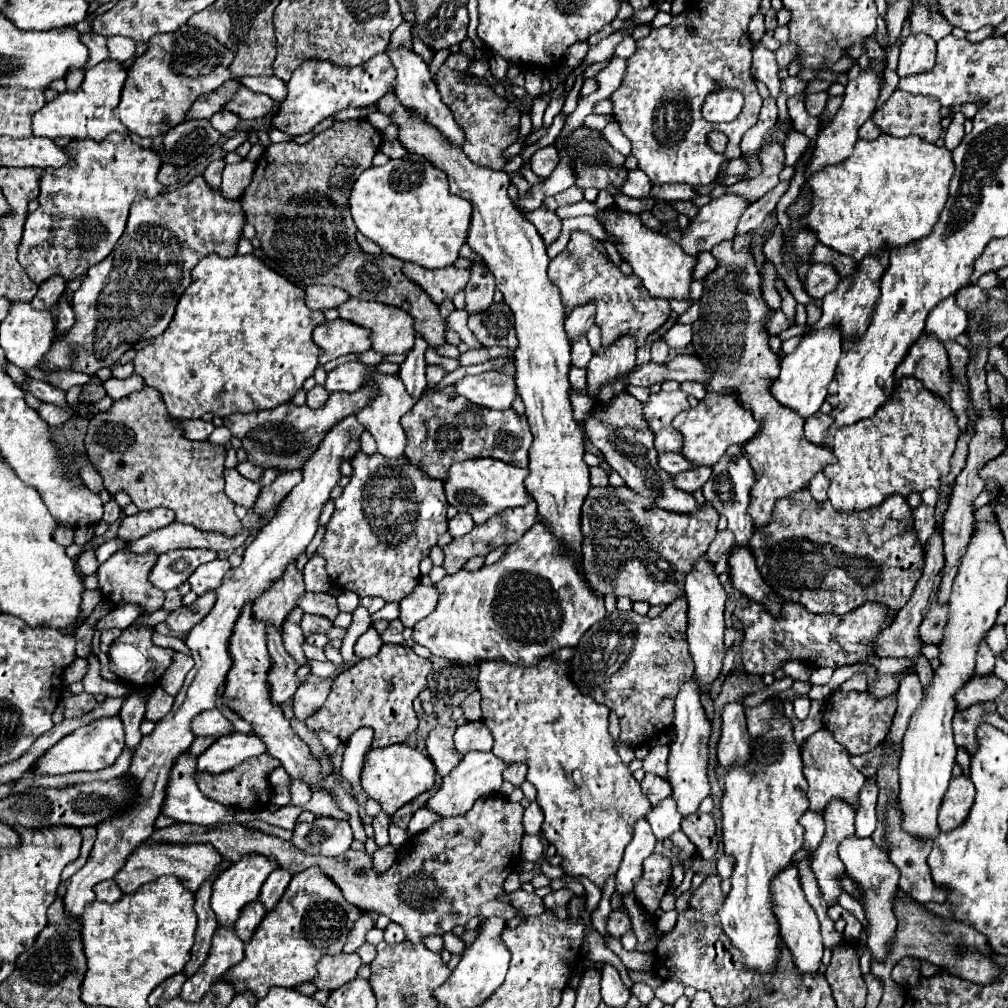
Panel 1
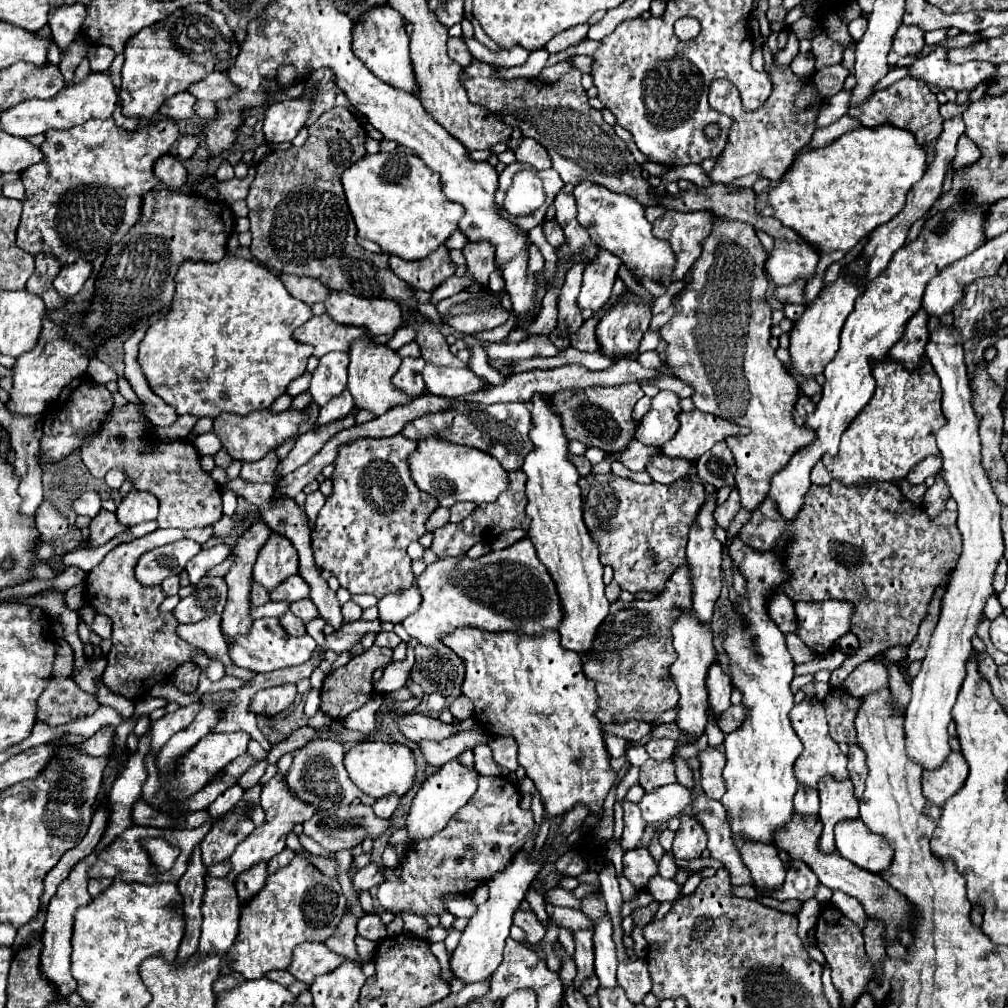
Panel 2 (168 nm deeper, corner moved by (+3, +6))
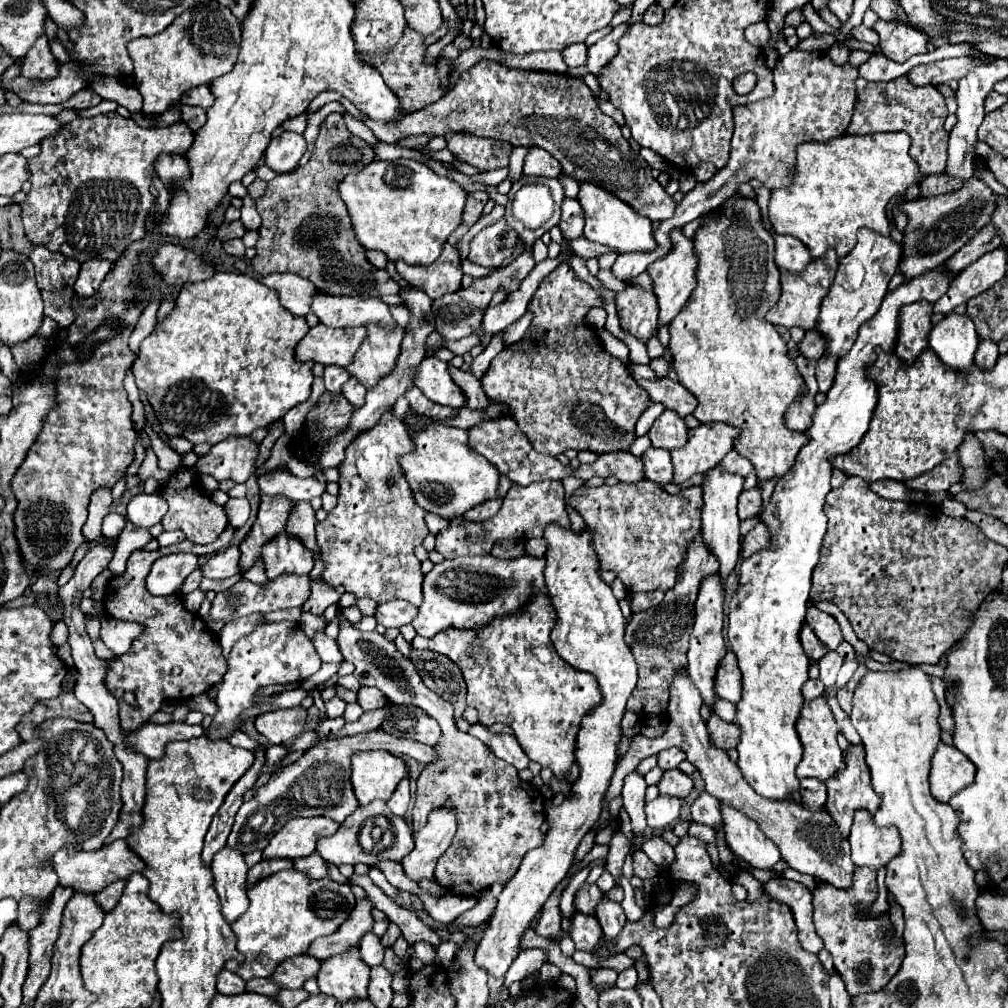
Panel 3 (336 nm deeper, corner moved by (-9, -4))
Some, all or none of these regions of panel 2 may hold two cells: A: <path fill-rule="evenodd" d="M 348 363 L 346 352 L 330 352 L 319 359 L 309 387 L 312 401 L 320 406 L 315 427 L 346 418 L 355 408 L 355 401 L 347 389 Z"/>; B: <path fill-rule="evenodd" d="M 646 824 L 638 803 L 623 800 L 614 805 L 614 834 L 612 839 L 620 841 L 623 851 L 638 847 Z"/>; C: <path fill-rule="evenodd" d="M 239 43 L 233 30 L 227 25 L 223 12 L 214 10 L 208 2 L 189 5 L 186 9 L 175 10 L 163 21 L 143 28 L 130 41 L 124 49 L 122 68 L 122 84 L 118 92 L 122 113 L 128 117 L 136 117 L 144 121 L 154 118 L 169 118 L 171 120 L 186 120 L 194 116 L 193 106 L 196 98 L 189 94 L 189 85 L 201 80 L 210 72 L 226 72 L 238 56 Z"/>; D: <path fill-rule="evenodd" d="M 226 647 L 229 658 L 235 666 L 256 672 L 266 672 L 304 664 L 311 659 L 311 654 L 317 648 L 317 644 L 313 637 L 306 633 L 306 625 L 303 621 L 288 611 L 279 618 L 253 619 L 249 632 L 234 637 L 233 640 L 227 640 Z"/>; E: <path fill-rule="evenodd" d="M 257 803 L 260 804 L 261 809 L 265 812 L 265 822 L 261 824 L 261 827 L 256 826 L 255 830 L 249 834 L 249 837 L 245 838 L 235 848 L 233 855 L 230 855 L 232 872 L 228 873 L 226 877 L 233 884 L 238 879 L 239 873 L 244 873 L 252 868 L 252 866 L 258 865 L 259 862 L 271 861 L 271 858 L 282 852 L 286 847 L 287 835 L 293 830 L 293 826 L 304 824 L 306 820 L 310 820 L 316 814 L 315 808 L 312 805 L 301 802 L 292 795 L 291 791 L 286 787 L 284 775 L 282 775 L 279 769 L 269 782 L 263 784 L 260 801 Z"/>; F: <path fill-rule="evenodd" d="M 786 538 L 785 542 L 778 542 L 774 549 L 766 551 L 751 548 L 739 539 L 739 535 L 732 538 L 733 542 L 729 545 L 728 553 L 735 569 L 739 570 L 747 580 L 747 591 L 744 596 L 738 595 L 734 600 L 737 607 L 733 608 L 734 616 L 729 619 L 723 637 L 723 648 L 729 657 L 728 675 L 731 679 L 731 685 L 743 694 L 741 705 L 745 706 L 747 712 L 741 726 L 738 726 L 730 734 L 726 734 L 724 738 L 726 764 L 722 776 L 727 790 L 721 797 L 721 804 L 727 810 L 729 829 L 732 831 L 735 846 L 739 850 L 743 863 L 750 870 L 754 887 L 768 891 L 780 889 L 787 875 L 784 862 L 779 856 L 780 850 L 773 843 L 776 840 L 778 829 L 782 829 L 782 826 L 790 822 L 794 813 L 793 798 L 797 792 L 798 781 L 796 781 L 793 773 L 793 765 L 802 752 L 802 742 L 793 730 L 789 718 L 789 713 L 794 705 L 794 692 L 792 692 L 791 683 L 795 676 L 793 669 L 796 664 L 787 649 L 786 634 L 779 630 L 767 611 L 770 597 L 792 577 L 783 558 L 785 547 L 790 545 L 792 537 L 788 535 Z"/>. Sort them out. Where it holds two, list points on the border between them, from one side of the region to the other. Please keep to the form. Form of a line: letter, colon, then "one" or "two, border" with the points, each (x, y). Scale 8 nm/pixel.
A: two, border (346, 389), (333, 397), (320, 406)
B: two, border (623, 801), (621, 804), (623, 829), (619, 839)
C: two, border (186, 91), (179, 91), (171, 95), (158, 108), (158, 115)
D: two, border (279, 618), (278, 620), (282, 627), (289, 634), (295, 636), (306, 633)
E: one
F: two, border (732, 833), (735, 832), (742, 839), (772, 844)

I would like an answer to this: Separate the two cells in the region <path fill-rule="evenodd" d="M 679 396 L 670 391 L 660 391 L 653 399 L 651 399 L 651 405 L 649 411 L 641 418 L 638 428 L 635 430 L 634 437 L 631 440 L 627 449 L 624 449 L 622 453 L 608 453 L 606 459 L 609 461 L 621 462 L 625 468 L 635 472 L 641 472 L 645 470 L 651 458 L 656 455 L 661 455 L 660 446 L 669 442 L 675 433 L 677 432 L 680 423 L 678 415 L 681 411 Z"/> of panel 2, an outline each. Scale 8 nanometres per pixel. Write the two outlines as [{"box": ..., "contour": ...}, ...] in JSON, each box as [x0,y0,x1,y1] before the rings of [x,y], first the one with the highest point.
[{"box":[634,391,680,447],"contour":[[[660,391],[651,399],[649,411],[641,418],[634,438],[653,447],[660,447],[669,442],[680,426],[679,401],[679,396],[676,394],[670,391]]]},{"box":[606,437,661,472],"contour":[[[633,437],[627,449],[624,449],[622,453],[608,453],[606,459],[621,462],[629,470],[641,472],[645,470],[651,458],[661,454],[660,447],[647,446]]]}]

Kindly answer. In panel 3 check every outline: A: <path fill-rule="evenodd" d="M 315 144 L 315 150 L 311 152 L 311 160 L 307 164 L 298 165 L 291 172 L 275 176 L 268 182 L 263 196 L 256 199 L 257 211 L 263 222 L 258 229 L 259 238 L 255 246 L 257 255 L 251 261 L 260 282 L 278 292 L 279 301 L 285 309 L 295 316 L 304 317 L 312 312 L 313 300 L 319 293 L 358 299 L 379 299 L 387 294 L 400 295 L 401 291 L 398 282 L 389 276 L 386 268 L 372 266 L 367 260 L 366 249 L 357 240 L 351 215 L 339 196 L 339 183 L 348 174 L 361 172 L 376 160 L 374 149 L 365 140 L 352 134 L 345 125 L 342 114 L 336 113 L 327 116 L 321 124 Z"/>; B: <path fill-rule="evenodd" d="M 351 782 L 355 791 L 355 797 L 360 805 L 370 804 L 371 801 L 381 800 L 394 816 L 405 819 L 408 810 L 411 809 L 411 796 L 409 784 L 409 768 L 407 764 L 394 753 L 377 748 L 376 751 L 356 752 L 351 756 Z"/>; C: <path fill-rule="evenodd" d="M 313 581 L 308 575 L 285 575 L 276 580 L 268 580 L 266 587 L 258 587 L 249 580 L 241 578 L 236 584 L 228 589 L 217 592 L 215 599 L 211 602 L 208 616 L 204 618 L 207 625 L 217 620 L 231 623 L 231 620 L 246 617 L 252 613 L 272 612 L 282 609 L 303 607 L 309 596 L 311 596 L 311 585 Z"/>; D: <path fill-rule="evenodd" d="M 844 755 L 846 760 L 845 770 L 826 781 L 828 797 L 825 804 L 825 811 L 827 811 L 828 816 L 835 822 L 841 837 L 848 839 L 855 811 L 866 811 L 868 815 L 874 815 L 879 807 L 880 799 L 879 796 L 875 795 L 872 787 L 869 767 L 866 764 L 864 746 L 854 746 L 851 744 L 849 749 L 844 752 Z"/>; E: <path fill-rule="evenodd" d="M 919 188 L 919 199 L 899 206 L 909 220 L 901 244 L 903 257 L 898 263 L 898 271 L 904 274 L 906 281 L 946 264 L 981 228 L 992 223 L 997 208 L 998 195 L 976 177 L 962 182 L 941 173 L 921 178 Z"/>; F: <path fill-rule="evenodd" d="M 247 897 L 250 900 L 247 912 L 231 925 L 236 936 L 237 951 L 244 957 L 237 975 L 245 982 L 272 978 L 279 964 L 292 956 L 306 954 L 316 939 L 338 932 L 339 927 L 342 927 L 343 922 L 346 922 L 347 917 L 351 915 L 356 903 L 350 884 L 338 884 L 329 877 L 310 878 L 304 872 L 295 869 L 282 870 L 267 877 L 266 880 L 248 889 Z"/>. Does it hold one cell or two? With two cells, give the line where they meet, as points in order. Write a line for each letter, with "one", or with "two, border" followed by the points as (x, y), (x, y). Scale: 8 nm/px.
A: two, border (260, 278), (275, 272), (291, 272), (308, 279), (319, 292)
B: two, border (406, 779), (395, 788), (386, 802)
C: one
D: one
E: two, border (964, 182), (958, 189), (948, 193), (920, 197)
F: one

